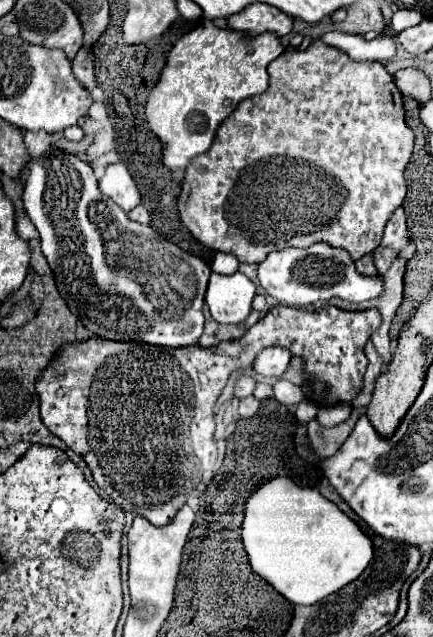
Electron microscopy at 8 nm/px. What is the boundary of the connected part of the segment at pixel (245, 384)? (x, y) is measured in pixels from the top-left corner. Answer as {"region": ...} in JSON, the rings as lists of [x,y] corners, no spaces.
{"region":[[[243,374],[243,376],[237,378],[233,394],[235,394],[235,398],[245,398],[245,396],[251,396],[253,394],[253,388],[255,388],[255,380],[251,376]]]}

